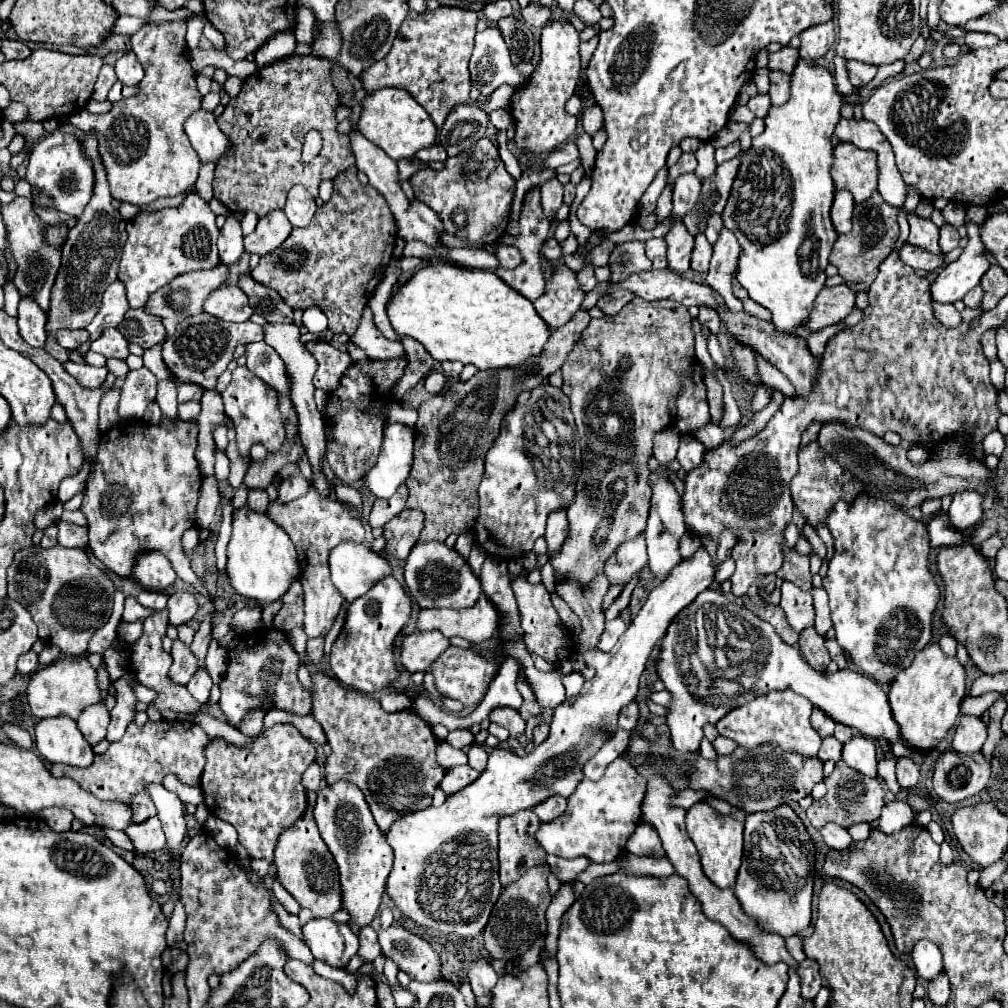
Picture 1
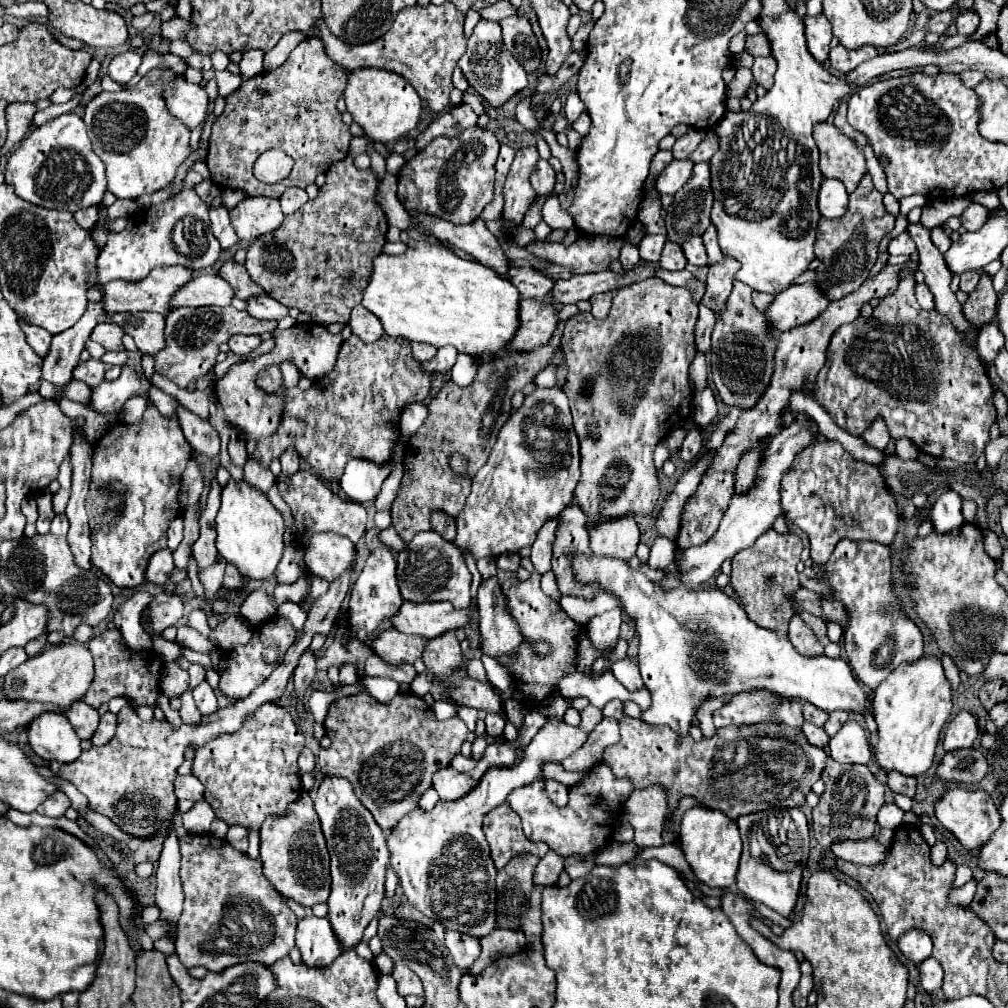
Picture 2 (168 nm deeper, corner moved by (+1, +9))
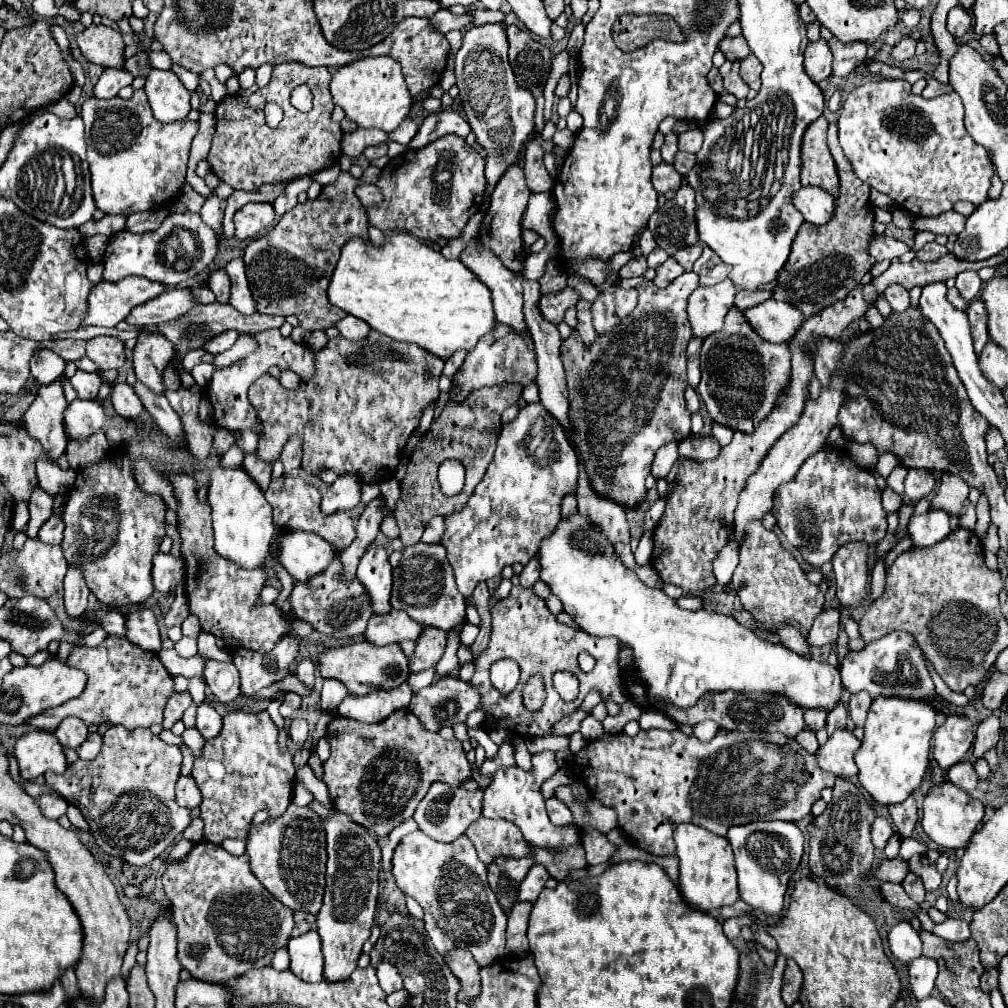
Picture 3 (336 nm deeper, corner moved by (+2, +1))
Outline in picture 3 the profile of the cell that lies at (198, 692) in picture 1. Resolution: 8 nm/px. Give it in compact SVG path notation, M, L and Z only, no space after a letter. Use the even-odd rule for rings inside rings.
M206 702L198 706L198 718L196 718L196 728L204 736L204 740L212 740L220 734L222 728L222 718L220 714Z

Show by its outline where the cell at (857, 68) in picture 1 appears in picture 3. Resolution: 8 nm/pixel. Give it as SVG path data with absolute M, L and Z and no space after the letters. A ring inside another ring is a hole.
M834 36L826 40L826 44L834 54L834 76L846 76L866 60L866 44L844 44Z

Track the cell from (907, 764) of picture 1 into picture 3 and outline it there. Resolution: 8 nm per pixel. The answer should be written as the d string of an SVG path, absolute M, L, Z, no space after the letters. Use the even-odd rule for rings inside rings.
M910 796L906 798L902 804L896 804L896 806L890 806L890 818L892 818L892 826L894 830L902 836L902 838L908 838L912 836L912 830L918 822L918 808L916 808L916 800Z

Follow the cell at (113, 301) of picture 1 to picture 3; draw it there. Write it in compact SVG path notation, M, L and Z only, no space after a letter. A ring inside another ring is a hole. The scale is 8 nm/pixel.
M56 380L38 390L36 400L24 414L28 436L40 440L40 446L44 446L44 452L52 456L52 462L56 462L64 454L68 444L62 428L62 414L66 406L68 402L64 398L62 382Z

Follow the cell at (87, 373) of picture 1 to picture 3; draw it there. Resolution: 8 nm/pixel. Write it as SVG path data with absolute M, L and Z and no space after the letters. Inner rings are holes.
M76 372L72 378L70 378L74 390L78 392L78 398L80 400L94 400L98 396L98 388L102 384L100 376L94 374L94 372Z

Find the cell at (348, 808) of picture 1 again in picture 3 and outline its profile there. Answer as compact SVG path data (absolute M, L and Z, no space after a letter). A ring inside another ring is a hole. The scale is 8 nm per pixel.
M330 810L330 818L324 820L326 826L326 840L328 840L328 870L326 870L326 894L322 908L316 918L316 932L322 940L322 954L324 954L324 980L340 982L348 980L354 972L358 956L362 954L364 942L370 938L370 928L374 924L376 912L376 898L378 898L378 872L380 872L380 846L378 840L360 824L352 822L348 814Z

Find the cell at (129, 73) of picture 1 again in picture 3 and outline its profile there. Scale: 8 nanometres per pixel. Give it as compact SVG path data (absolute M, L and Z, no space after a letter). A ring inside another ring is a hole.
M106 68L98 82L92 88L92 96L96 98L114 98L124 86L132 84L132 74L128 70L116 70L116 68Z

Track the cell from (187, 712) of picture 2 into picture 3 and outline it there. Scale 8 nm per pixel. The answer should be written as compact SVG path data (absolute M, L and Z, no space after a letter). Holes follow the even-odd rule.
M188 728L188 730L182 734L182 740L184 740L184 744L190 748L192 756L198 758L200 752L202 752L202 748L204 748L204 742L206 742L206 740L200 736L200 732L198 732L196 728Z

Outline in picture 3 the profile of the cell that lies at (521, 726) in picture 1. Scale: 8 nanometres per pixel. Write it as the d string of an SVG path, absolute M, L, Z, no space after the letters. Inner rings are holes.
M444 676L428 688L414 692L410 710L416 714L424 730L438 732L442 726L464 722L478 708L480 694L468 682Z

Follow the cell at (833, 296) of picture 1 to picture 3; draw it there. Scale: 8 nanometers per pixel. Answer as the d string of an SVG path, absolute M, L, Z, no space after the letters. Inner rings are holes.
M764 300L758 306L744 310L744 316L752 328L756 328L758 336L770 340L770 344L780 344L792 340L796 328L804 322L804 316L796 312L794 306L778 300Z

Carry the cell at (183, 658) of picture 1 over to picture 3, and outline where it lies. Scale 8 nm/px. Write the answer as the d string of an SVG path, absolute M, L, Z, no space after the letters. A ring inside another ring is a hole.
M184 692L184 694L174 694L174 696L168 700L166 708L164 708L164 722L162 722L162 726L164 726L166 730L170 730L170 728L182 718L184 710L186 710L190 704L192 704L192 698L190 698L188 692Z

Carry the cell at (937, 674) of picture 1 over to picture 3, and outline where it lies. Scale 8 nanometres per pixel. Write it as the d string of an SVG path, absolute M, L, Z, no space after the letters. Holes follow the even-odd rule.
M878 696L864 724L862 746L856 752L858 782L876 804L892 806L904 802L922 782L928 770L928 752L936 730L936 708L924 700L898 700Z

